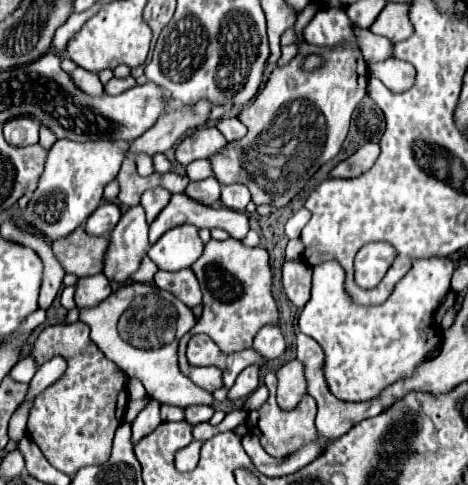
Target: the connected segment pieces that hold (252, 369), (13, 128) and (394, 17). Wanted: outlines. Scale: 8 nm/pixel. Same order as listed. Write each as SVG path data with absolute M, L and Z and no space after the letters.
M248 365L248 367L238 375L234 387L228 389L228 399L236 401L236 399L240 399L240 397L246 397L246 395L254 393L256 387L258 387L258 383L260 383L260 367L258 367L258 365Z
M14 117L4 123L4 137L16 147L34 145L38 143L38 123L32 117Z
M388 3L376 21L370 25L374 35L388 37L392 43L404 41L412 35L412 25L408 19L408 3Z

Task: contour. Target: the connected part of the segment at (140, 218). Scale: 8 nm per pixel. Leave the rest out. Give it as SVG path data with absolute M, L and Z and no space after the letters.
M142 205L128 207L112 231L102 273L116 283L128 281L128 277L138 269L148 247L148 223L144 209Z

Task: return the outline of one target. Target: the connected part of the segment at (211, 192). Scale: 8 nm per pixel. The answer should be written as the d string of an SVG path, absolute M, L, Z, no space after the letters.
M208 177L202 181L190 181L184 195L188 195L192 201L198 201L202 205L214 205L220 199L220 191L222 185L214 177Z

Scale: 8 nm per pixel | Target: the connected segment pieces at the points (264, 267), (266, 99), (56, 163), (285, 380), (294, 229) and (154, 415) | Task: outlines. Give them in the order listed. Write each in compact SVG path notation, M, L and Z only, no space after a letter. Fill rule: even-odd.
M238 239L206 243L202 257L192 265L194 275L202 287L202 317L196 327L186 333L180 341L178 349L178 365L180 371L190 377L198 387L206 391L216 391L222 387L222 373L218 367L194 367L186 359L186 343L192 335L204 333L212 337L212 341L220 347L222 353L238 353L242 349L252 347L254 335L264 325L280 325L278 305L272 297L272 269L270 257L262 247L244 247Z
M300 43L296 57L288 65L276 67L258 97L238 113L238 119L248 127L246 137L228 143L224 149L214 153L214 157L208 157L214 177L222 185L244 183L250 189L251 200L256 205L272 205L274 209L282 209L294 195L302 191L306 181L320 169L320 165L338 155L348 135L352 113L366 95L366 87L368 65L364 63L360 49L318 49L316 45ZM310 53L320 55L324 59L324 67L314 73L304 73L300 63Z
M58 139L48 151L46 169L32 201L24 209L24 219L28 219L28 223L42 231L50 241L66 237L76 227L84 225L102 203L104 187L118 175L118 169L126 157L126 149L130 149L128 141L76 143L70 139Z
M297 360L297 366L283 366L276 373L278 379L278 403L284 409L296 407L296 403L306 395L304 366Z
M300 209L298 213L294 213L294 215L288 219L288 223L286 223L286 237L288 237L288 239L300 237L304 225L308 223L308 219L310 219L310 213L308 213L306 209Z
M150 401L134 419L132 423L132 445L136 445L142 437L146 437L148 433L152 433L156 429L156 425L160 423L160 403L158 401Z

